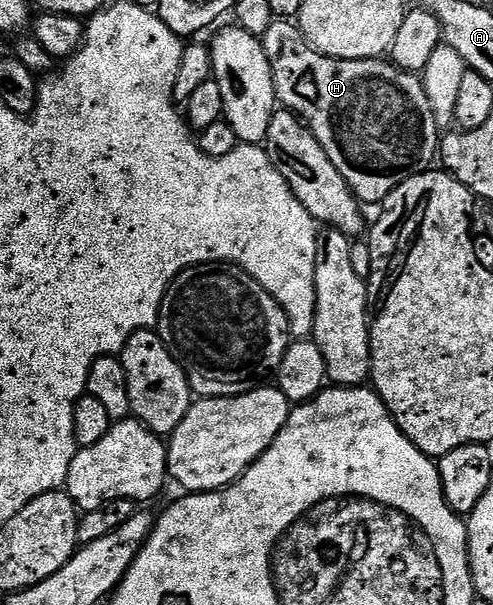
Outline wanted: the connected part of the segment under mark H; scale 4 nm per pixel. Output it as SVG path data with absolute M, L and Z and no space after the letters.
M292 20L273 21L262 43L272 65L279 105L292 111L312 131L326 156L330 156L330 164L338 168L361 203L383 203L384 197L394 192L394 188L415 174L433 169L438 158L442 130L436 124L435 112L431 110L424 83L417 75L399 70L383 57L346 60L320 54L308 45L299 25Z

